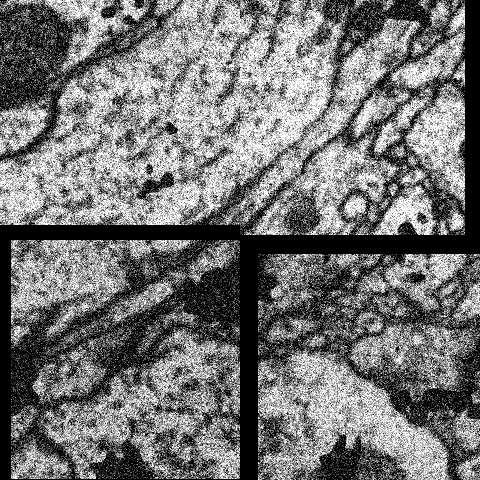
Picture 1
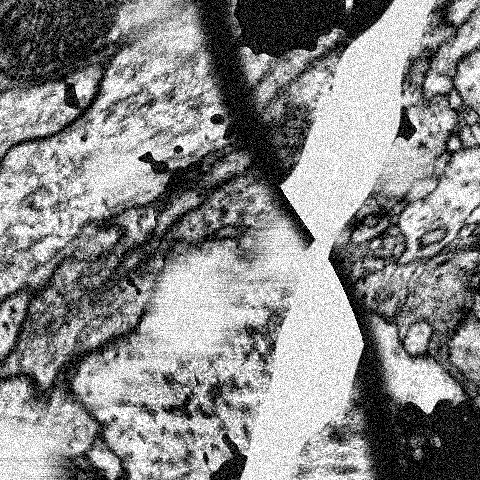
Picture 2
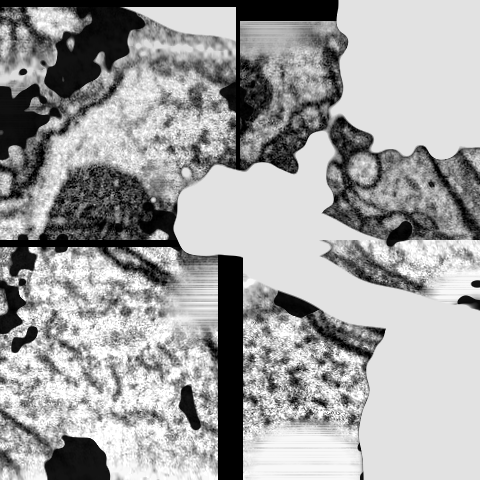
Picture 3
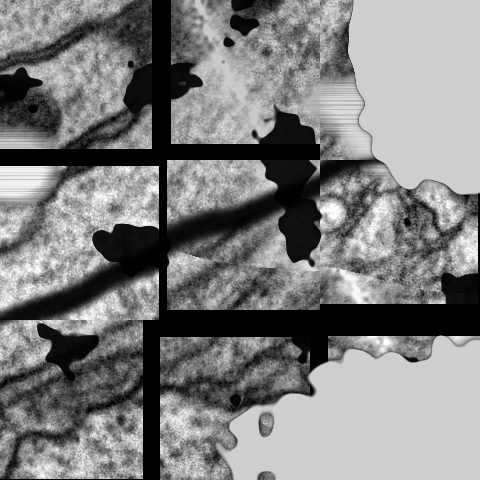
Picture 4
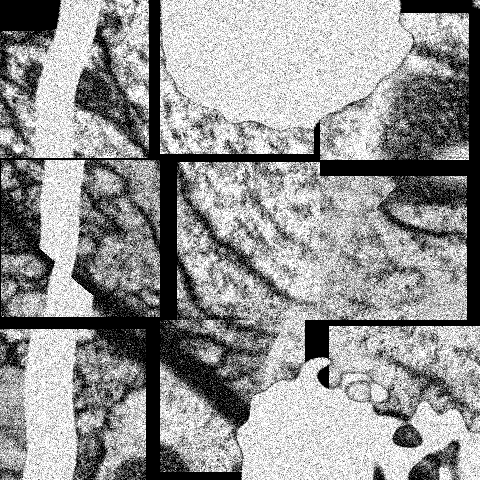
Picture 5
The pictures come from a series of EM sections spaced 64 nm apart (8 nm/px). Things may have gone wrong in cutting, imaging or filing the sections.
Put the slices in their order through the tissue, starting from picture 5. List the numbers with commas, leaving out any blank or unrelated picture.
5, 3, 4, 1, 2

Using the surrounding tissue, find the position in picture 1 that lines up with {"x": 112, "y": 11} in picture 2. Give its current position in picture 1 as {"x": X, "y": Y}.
{"x": 66, "y": 36}

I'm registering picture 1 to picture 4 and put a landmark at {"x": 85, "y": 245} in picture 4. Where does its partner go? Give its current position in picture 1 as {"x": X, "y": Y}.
{"x": 88, "y": 142}

